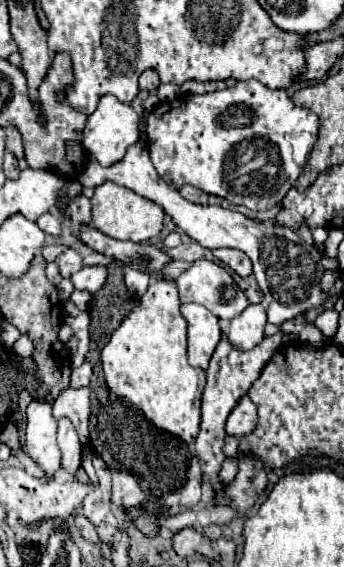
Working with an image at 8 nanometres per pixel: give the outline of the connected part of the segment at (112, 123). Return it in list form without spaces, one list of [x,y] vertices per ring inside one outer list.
[[[105,94],[99,100],[97,110],[89,116],[87,126],[83,130],[83,148],[85,148],[85,152],[93,160],[97,160],[101,166],[111,166],[115,162],[121,162],[127,148],[133,146],[137,140],[139,140],[139,116],[137,116],[137,112],[129,104],[119,102],[115,96]]]

